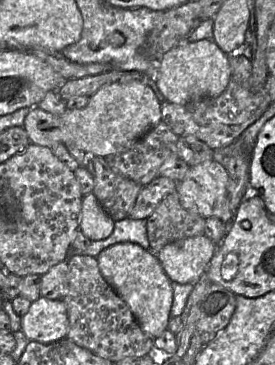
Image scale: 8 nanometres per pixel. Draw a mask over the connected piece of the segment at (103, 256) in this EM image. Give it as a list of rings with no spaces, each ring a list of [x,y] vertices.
[[[122,242],[105,248],[96,259],[104,279],[125,301],[147,335],[155,339],[168,329],[173,302],[172,281],[155,253],[135,243]]]

